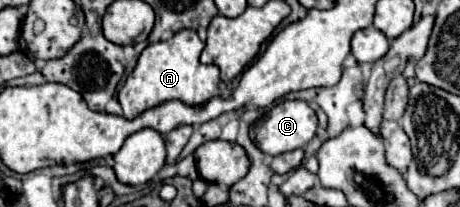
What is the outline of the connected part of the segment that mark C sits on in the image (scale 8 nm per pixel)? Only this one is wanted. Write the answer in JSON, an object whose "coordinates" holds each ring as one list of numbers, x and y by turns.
{"coordinates":[[285,100,255,126,255,144,263,154,279,156,303,148,317,130,315,110,303,100]]}

